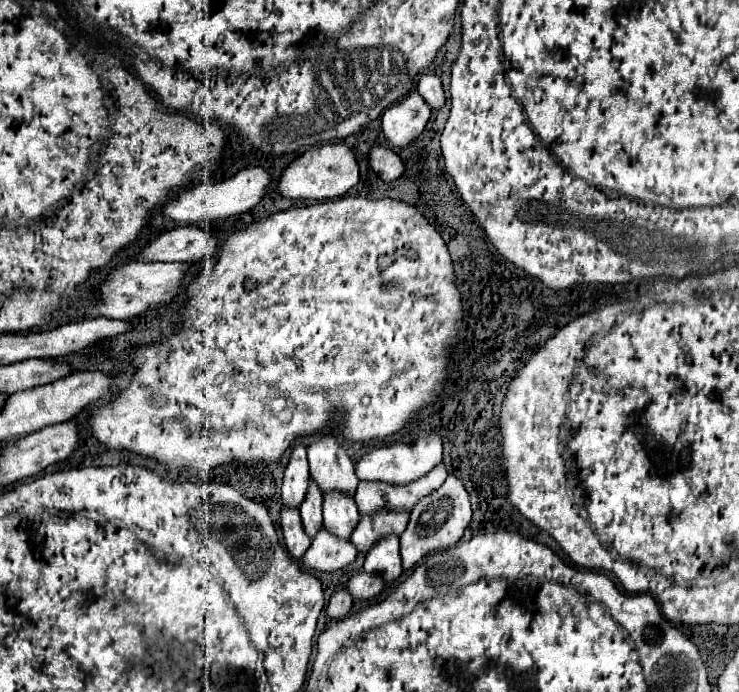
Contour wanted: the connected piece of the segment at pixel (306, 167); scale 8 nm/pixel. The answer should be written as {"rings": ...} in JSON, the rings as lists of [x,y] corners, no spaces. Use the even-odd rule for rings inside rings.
{"rings":[[[322,144],[318,148],[306,150],[302,156],[298,156],[296,160],[292,160],[276,186],[276,192],[284,198],[292,198],[292,200],[300,200],[300,198],[312,198],[312,200],[330,200],[330,198],[338,198],[344,196],[352,186],[356,186],[360,180],[358,176],[358,164],[354,154],[350,152],[350,148],[346,144]]]}

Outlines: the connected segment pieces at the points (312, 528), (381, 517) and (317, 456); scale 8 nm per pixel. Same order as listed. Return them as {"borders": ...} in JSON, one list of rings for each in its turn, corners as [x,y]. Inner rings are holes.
{"borders":[[[[310,480],[306,500],[300,506],[300,518],[302,518],[302,524],[304,524],[304,532],[310,538],[314,538],[322,528],[322,494],[312,480]]],[[[380,510],[380,514],[372,514],[372,516],[362,516],[356,530],[352,532],[350,542],[356,546],[358,552],[368,552],[370,546],[374,546],[378,540],[382,540],[384,536],[396,534],[400,536],[406,530],[410,514],[408,512],[400,512],[396,514],[396,510]]],[[[330,432],[316,434],[308,444],[310,478],[320,486],[322,492],[340,492],[354,496],[358,478],[354,464],[336,436]]]]}

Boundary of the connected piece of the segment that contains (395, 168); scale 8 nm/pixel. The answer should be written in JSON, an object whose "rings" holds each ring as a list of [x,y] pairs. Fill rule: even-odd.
{"rings":[[[384,146],[372,148],[370,166],[384,182],[394,182],[404,174],[404,164],[402,164],[400,156],[394,154],[390,148],[384,148]]]}

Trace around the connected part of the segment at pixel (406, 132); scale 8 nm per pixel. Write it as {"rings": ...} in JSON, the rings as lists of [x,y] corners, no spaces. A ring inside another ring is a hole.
{"rings":[[[418,92],[408,94],[408,98],[382,114],[382,132],[396,150],[408,148],[424,132],[430,114],[430,108]]]}

